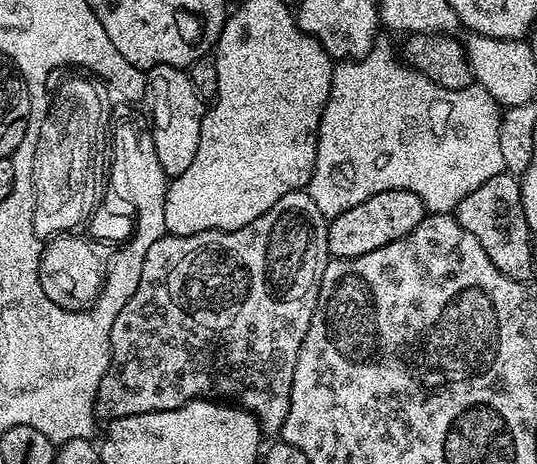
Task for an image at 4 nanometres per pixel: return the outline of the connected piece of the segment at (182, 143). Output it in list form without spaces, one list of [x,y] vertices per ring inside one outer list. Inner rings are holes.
[[[156,65],[148,70],[144,96],[149,97],[151,132],[155,143],[155,155],[159,155],[159,167],[163,167],[166,178],[183,175],[199,151],[201,120],[205,118],[206,106],[193,89],[188,72],[175,65]]]

